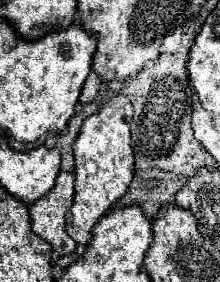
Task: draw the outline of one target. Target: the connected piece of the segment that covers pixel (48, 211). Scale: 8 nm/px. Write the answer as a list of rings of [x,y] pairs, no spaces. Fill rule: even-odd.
[[[60,171],[54,187],[42,199],[28,207],[32,219],[32,231],[42,237],[50,247],[68,255],[74,251],[76,243],[66,233],[66,211],[70,209],[70,201],[74,195],[74,173]]]

